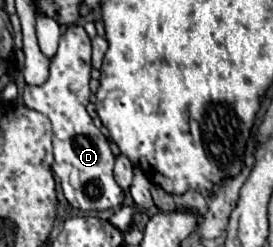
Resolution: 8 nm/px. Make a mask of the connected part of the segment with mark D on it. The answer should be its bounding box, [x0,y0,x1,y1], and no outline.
[23,24,125,212]

